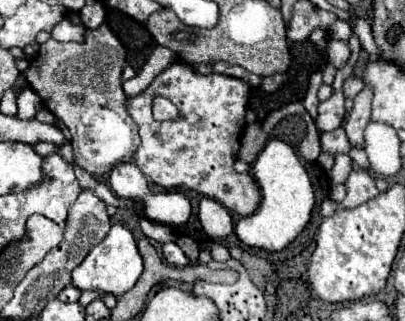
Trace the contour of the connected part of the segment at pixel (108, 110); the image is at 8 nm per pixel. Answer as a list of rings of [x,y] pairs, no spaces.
[[[103,22],[95,30],[85,30],[85,42],[57,42],[49,38],[41,44],[37,58],[33,58],[25,70],[29,86],[69,128],[75,162],[93,176],[101,176],[121,162],[131,162],[135,150],[139,148],[137,124],[125,110],[127,96],[121,88],[123,68],[125,48]]]

